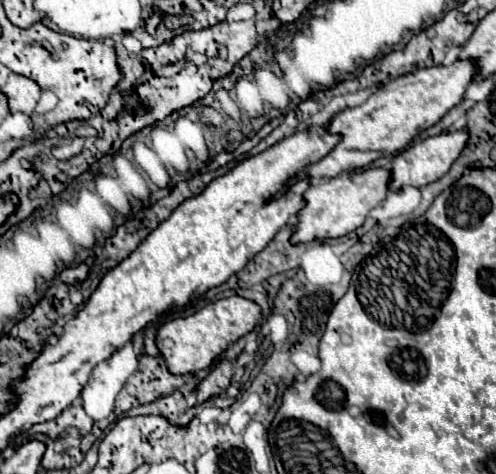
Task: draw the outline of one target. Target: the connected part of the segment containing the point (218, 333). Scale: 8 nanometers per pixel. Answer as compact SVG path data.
M230 296L222 298L218 302L212 302L198 310L192 316L176 318L172 322L166 322L158 330L156 344L168 362L168 370L172 374L188 374L196 370L206 370L214 364L214 360L228 350L230 344L234 344L244 334L252 332L262 316L262 310L256 302L246 300L242 296Z

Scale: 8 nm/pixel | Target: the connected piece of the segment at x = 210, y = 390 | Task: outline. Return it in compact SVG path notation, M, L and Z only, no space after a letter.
M222 360L216 364L216 368L200 382L196 404L204 404L206 400L214 396L222 396L226 392L232 378L232 366L234 362L228 362L228 360Z

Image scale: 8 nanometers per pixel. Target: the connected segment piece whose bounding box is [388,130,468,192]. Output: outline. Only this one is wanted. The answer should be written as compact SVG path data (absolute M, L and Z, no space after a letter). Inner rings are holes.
M458 130L458 132L452 132L452 134L438 134L438 136L432 136L432 138L426 138L422 142L412 144L408 150L394 156L392 166L390 166L388 190L394 192L402 186L420 188L420 186L426 186L430 182L436 182L438 178L442 178L450 170L450 166L454 164L454 160L460 156L462 148L466 146L466 142L468 142L468 132Z

